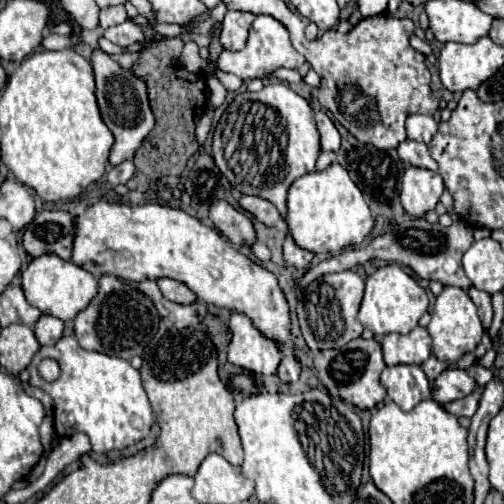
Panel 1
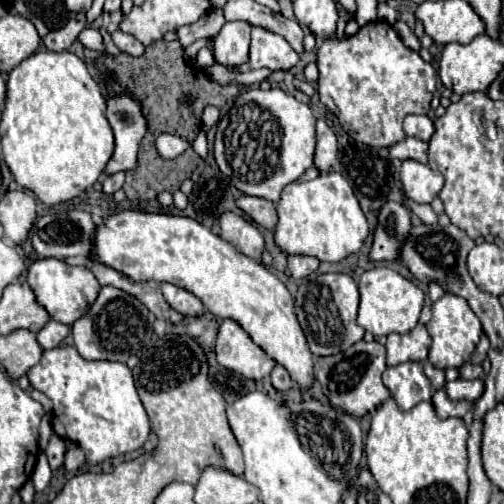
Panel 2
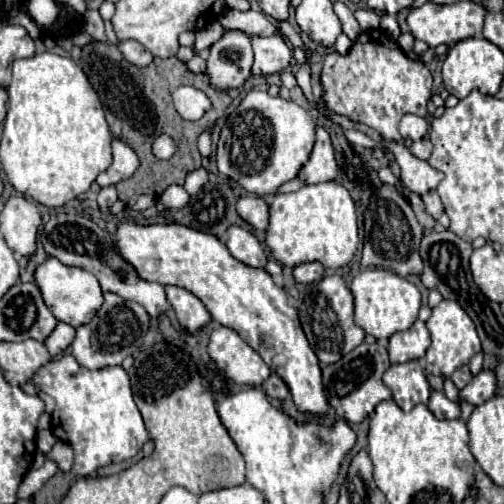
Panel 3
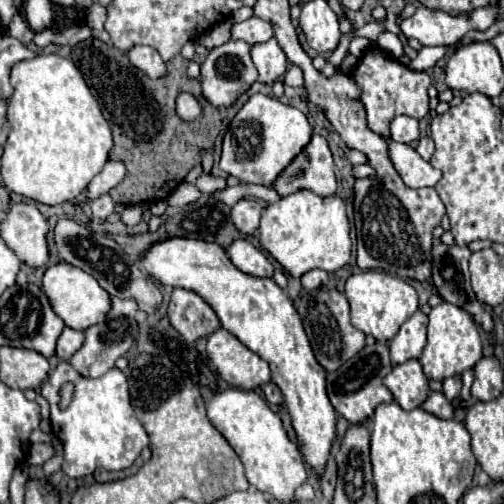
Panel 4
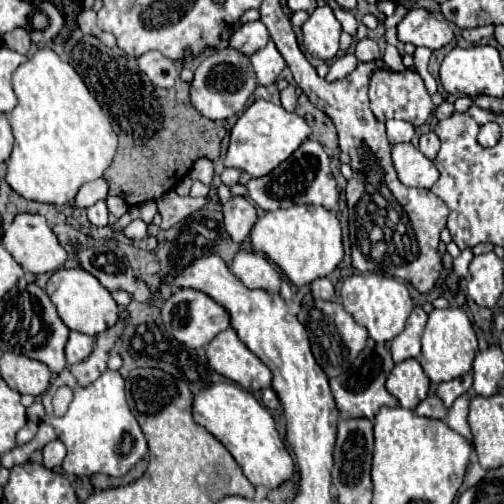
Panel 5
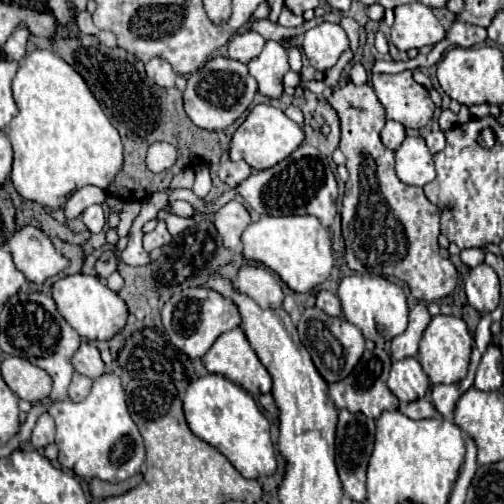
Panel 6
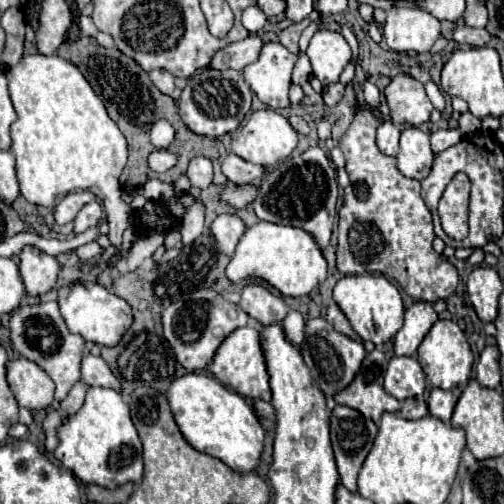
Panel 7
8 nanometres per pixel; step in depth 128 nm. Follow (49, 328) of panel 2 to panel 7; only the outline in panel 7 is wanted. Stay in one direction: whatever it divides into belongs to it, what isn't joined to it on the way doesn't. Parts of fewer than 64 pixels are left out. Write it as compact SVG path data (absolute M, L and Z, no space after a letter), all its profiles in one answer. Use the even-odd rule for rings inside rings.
M90 352L82 358L82 380L88 386L106 386L120 390L120 382L116 380L108 364L100 356L94 356Z

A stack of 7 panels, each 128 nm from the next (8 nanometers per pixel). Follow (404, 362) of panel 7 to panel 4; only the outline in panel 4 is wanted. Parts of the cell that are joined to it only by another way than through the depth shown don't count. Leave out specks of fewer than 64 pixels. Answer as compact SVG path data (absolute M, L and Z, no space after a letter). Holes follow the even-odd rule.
M418 360L396 364L392 372L384 378L384 386L392 392L394 400L404 410L414 410L422 406L428 396L428 378L424 376Z

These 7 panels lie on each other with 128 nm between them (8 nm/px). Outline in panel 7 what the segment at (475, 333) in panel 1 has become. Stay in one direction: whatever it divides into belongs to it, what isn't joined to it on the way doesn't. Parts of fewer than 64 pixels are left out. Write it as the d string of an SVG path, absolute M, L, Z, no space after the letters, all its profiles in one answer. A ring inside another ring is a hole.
M438 320L438 322L434 322L434 326L430 328L430 332L426 334L426 338L422 340L422 344L418 348L418 362L424 370L424 374L428 376L428 380L432 382L432 386L450 390L456 386L464 386L470 380L474 354L472 354L466 334L454 320Z

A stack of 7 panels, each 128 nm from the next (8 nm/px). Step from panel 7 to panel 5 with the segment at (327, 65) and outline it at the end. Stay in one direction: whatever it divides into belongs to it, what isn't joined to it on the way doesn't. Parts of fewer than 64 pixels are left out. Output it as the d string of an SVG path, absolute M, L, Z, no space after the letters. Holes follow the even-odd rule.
M328 4L316 6L302 26L304 48L322 60L330 60L338 52L338 38L342 32L340 22Z

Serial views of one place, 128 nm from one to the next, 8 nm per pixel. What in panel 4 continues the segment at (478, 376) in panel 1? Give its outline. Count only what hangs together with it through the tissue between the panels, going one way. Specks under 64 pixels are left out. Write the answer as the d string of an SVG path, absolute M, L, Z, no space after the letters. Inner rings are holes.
M450 376L450 378L446 378L442 384L444 384L444 394L448 396L448 400L452 400L452 398L456 398L456 396L460 394L462 378L460 378L460 376Z

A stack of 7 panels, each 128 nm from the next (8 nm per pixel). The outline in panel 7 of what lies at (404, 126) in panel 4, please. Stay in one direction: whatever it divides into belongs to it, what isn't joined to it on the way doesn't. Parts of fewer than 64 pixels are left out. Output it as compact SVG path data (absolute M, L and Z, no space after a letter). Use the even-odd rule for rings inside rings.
M386 120L380 128L378 128L378 148L388 154L388 156L396 156L398 154L398 140L400 140L400 128L396 124L392 124L390 120Z

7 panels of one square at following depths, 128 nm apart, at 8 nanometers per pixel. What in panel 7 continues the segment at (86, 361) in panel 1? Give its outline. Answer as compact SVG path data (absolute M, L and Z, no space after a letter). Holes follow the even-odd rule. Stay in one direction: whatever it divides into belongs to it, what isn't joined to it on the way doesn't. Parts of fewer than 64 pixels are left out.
M92 386L84 406L68 416L56 434L60 444L54 450L54 456L86 484L116 488L126 482L142 480L142 444L132 424L128 404L118 390Z

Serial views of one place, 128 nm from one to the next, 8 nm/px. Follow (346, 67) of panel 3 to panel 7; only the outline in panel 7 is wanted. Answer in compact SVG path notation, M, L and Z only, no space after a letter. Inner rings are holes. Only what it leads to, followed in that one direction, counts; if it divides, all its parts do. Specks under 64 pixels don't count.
M400 72L384 88L384 98L390 108L390 118L396 124L420 126L430 120L434 110L430 98L424 92L422 82Z

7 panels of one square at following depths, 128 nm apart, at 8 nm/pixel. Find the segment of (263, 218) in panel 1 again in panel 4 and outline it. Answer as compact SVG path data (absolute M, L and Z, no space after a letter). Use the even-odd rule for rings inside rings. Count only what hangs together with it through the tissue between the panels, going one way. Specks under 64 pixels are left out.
M242 198L232 206L232 220L242 234L254 234L260 226L262 204L254 198Z

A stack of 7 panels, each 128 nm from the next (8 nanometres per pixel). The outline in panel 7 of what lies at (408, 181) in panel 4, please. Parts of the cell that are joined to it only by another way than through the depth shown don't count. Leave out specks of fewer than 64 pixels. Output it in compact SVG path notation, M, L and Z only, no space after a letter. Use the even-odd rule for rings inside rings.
M404 128L400 136L400 152L396 156L398 170L412 180L424 180L430 174L434 152L430 150L428 134L420 128Z

